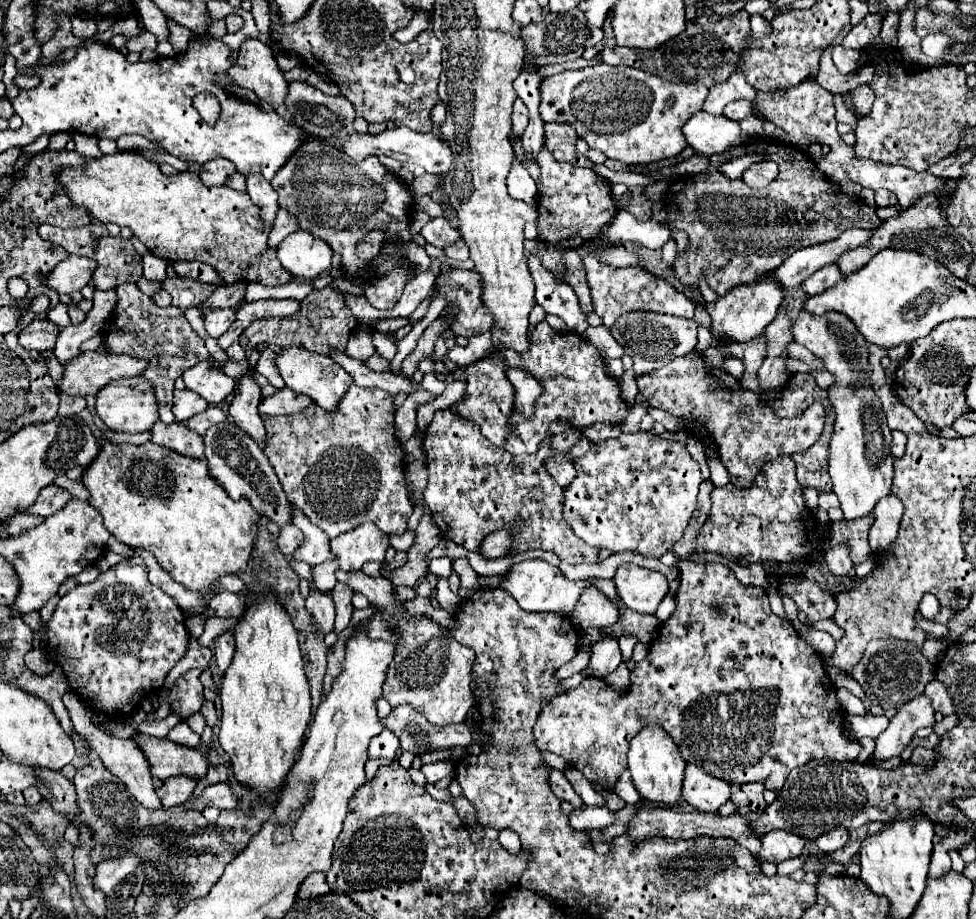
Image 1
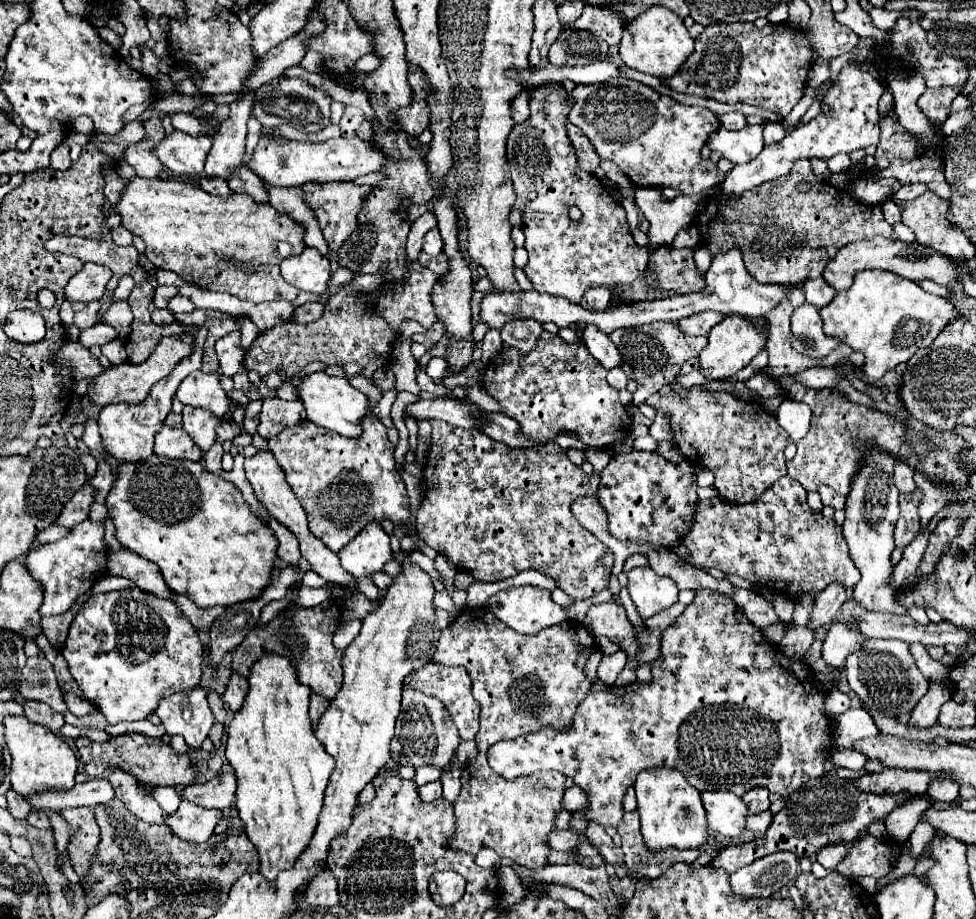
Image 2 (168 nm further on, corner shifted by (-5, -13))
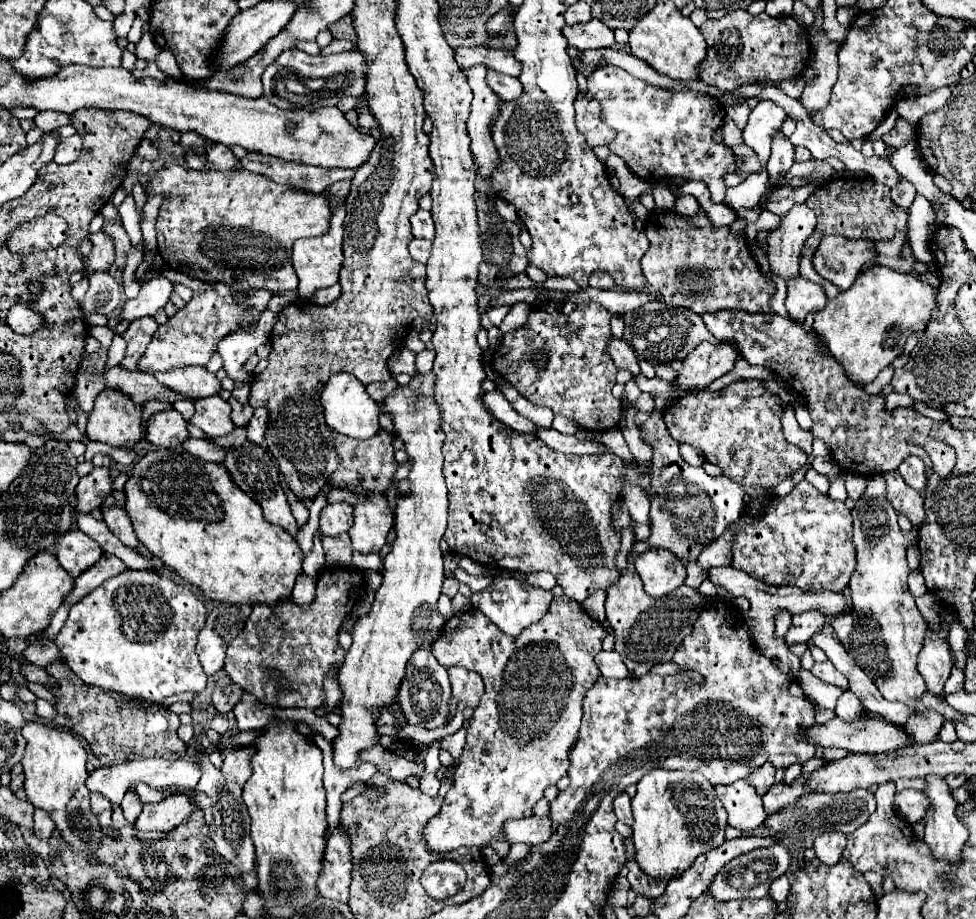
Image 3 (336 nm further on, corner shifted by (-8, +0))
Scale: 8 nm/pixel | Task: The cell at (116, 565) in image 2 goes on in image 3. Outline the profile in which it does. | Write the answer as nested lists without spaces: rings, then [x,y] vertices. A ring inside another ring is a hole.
[[[102,506],[100,510],[102,510],[106,526],[110,528],[110,532],[122,544],[126,544],[128,548],[136,548],[140,544],[138,538],[136,538],[136,534],[134,534],[132,522],[130,522],[130,518],[128,518],[128,514],[126,514],[124,508],[120,508],[120,506]]]

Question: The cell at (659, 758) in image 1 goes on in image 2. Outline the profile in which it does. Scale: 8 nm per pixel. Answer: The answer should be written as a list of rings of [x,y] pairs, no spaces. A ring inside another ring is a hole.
[[[669,767],[645,769],[637,775],[635,791],[637,791],[637,811],[641,815],[641,833],[651,849],[665,849],[665,847],[691,849],[707,841],[709,833],[699,791],[693,785],[689,785],[683,773]]]

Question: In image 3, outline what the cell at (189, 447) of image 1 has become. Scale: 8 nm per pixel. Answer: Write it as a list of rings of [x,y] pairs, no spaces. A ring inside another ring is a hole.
[[[174,408],[156,412],[146,424],[146,440],[158,448],[174,448],[186,438],[186,420]]]

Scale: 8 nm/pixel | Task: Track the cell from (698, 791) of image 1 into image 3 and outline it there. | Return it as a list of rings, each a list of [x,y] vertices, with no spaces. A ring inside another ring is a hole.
[[[738,780],[726,786],[716,786],[716,794],[728,812],[730,826],[742,832],[750,832],[762,826],[766,818],[762,798],[746,780]]]

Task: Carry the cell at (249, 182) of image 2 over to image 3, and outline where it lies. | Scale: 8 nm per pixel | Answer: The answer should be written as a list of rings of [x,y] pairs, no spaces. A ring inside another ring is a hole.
[[[210,144],[206,148],[206,164],[210,170],[240,170],[238,158],[224,144]]]

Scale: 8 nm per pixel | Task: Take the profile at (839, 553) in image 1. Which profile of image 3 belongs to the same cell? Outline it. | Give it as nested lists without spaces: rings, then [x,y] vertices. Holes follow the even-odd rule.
[[[804,612],[804,614],[796,614],[792,616],[792,626],[784,636],[784,642],[788,646],[792,644],[804,644],[808,642],[816,632],[822,630],[824,618],[822,612]]]

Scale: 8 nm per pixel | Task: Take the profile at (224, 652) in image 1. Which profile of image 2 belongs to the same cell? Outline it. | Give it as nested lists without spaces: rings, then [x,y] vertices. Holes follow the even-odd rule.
[[[231,671],[229,675],[229,681],[227,681],[227,687],[225,687],[225,693],[223,693],[223,699],[225,703],[237,711],[239,705],[243,703],[243,697],[247,693],[247,679],[235,671]]]

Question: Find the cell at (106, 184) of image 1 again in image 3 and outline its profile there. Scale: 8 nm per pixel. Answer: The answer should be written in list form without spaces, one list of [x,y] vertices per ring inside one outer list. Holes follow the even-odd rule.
[[[172,164],[168,168],[162,168],[154,176],[154,180],[150,180],[148,188],[150,194],[160,192],[166,196],[155,224],[158,252],[164,258],[164,262],[178,272],[188,274],[190,278],[210,284],[226,282],[238,290],[246,288],[258,288],[270,292],[294,290],[298,286],[298,278],[290,264],[292,244],[306,236],[326,234],[332,218],[330,202],[324,192],[312,194],[288,188],[276,184],[268,176],[252,174],[248,170],[236,170],[236,172],[190,170],[190,168],[186,170],[178,164]]]

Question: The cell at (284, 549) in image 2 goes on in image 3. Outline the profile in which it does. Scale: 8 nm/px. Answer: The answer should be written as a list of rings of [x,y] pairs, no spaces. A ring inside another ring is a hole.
[[[248,442],[248,444],[242,444],[240,448],[232,448],[226,452],[224,460],[222,460],[222,466],[226,468],[226,472],[230,474],[232,482],[242,490],[246,492],[252,500],[256,500],[262,510],[264,510],[264,518],[270,522],[270,524],[276,524],[276,526],[282,526],[286,532],[290,532],[292,536],[296,536],[298,532],[298,526],[296,526],[296,520],[290,512],[290,504],[286,500],[286,494],[284,494],[284,488],[280,486],[280,478],[278,478],[278,470],[274,466],[274,462],[270,460],[270,454]]]

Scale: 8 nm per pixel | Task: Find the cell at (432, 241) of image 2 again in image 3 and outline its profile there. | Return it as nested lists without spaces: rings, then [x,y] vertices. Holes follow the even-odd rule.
[[[418,210],[418,212],[410,218],[410,226],[412,226],[412,236],[414,236],[414,238],[434,240],[434,222],[432,222],[432,214],[430,214],[430,212]]]

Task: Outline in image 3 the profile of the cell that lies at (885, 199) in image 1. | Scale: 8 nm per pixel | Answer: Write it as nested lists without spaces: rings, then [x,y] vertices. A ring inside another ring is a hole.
[[[900,178],[898,184],[892,188],[892,200],[902,208],[910,208],[914,196],[916,196],[916,188],[906,178]]]

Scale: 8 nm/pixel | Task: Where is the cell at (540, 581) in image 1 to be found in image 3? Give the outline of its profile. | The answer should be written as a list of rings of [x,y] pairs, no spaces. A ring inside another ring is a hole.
[[[498,576],[498,578],[494,578],[494,582],[486,590],[472,596],[472,606],[476,610],[480,610],[484,616],[488,616],[504,634],[514,638],[524,628],[528,628],[530,624],[536,624],[546,614],[550,600],[552,600],[552,594],[542,588],[528,586],[516,578],[500,578]]]

